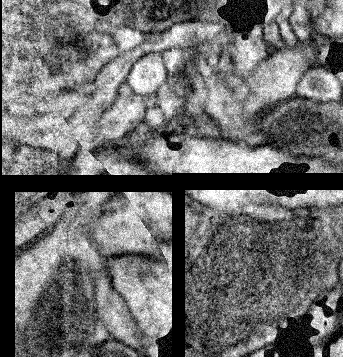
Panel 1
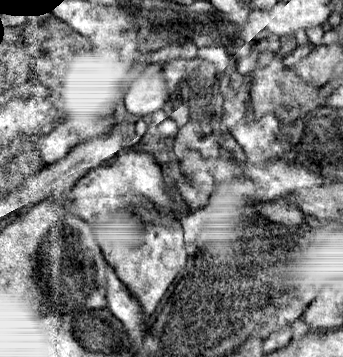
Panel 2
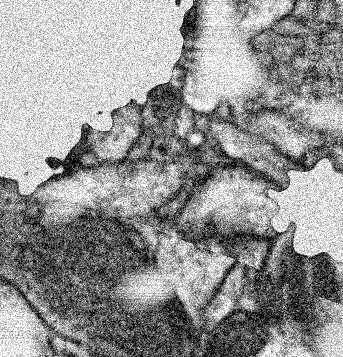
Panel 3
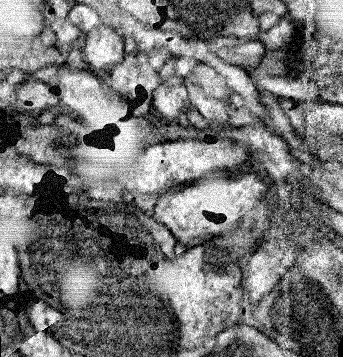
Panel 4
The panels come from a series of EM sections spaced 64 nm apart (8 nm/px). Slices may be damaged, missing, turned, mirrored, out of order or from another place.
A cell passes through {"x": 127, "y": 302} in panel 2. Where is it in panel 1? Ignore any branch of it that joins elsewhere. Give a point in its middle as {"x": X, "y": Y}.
{"x": 112, "y": 307}

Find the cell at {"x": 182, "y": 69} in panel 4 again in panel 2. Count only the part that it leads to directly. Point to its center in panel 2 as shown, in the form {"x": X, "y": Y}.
{"x": 190, "y": 81}

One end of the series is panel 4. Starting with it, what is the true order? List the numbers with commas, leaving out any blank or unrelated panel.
4, 1, 3, 2

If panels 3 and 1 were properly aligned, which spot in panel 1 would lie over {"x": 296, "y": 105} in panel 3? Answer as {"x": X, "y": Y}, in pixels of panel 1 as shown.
{"x": 52, "y": 86}

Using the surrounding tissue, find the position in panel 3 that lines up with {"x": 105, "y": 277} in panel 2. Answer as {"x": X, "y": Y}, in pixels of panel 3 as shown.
{"x": 235, "y": 280}

